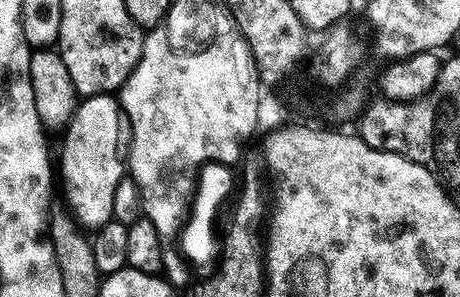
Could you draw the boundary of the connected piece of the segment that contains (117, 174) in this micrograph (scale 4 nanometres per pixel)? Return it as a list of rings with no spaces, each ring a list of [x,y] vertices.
[[[109,94],[82,99],[63,135],[66,138],[61,148],[59,180],[65,183],[68,211],[82,229],[102,228],[113,214],[111,202],[115,199],[115,186],[119,186],[127,172],[122,149],[121,152],[117,149],[117,139],[123,136],[123,112],[118,101]]]

